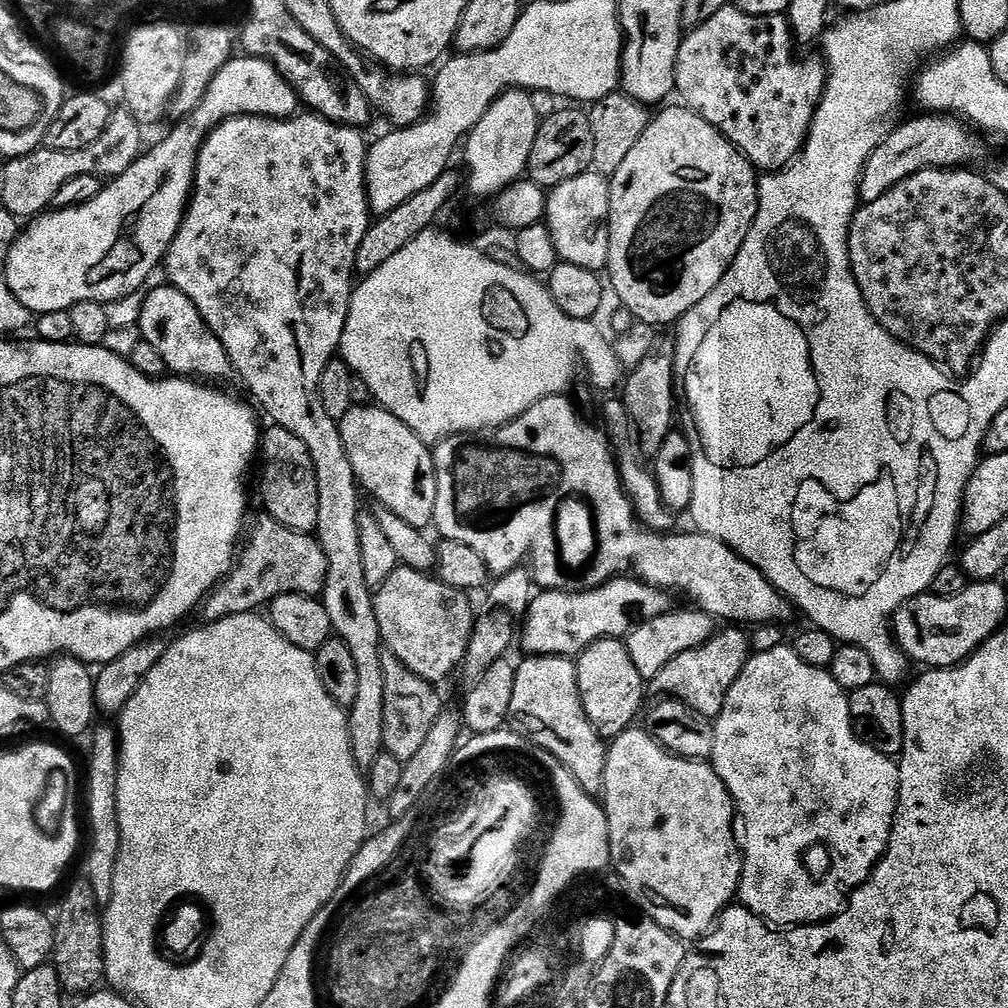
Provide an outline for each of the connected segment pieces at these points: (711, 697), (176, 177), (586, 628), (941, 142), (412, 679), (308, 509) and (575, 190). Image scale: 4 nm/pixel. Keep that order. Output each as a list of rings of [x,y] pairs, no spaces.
[[[728,626],[717,631],[716,635],[694,650],[686,650],[686,654],[678,654],[656,675],[654,687],[664,698],[680,700],[692,712],[705,718],[715,718],[722,714],[726,694],[730,694],[730,686],[738,682],[738,674],[746,666],[750,655],[750,636],[743,627]]]
[[[247,54],[233,55],[214,76],[214,82],[210,82],[206,98],[202,98],[202,102],[191,114],[176,122],[177,125],[169,130],[165,140],[158,141],[152,149],[149,147],[141,154],[130,166],[130,170],[109,179],[90,202],[77,208],[45,211],[29,223],[32,225],[28,229],[25,227],[19,233],[7,249],[8,257],[2,264],[6,282],[10,282],[10,290],[14,290],[14,298],[18,298],[26,310],[39,314],[54,310],[66,312],[82,302],[106,305],[125,296],[135,297],[139,288],[141,290],[145,287],[150,270],[161,267],[172,239],[182,226],[184,213],[188,211],[188,201],[192,199],[196,159],[204,139],[222,121],[233,120],[236,116],[291,118],[297,115],[296,104],[298,105],[296,89],[277,72],[270,61]]]
[[[617,578],[601,588],[541,591],[532,600],[522,629],[525,653],[534,656],[575,658],[594,642],[627,637],[644,620],[673,611],[673,597],[663,588],[645,584],[639,578]]]
[[[951,114],[919,115],[913,120],[905,119],[897,124],[895,130],[878,146],[878,150],[870,154],[860,179],[860,199],[864,204],[878,202],[882,194],[898,186],[898,182],[910,178],[915,172],[927,168],[960,170],[965,166],[975,165],[972,164],[975,160],[983,158],[985,137],[965,121]]]
[[[381,651],[382,670],[386,682],[386,706],[384,707],[384,751],[394,754],[394,758],[408,761],[425,744],[430,728],[438,722],[442,711],[440,691],[437,685],[426,678],[418,678],[393,652]]]
[[[279,426],[265,427],[258,453],[258,472],[259,468],[263,511],[290,530],[315,533],[318,526],[318,474],[314,474],[314,458],[310,458],[305,443],[290,434],[290,430]]]
[[[593,170],[562,182],[562,186],[547,193],[548,205],[544,211],[543,223],[554,238],[561,261],[574,266],[586,266],[586,270],[600,272],[607,269],[610,258],[610,184],[599,172]]]

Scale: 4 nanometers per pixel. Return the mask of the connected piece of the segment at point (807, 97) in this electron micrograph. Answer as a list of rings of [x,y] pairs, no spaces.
[[[735,6],[718,10],[714,18],[691,29],[680,41],[676,92],[684,99],[681,101],[717,128],[753,168],[764,174],[779,172],[800,155],[828,81],[828,65],[819,55],[799,60],[796,51],[787,15],[751,16]]]

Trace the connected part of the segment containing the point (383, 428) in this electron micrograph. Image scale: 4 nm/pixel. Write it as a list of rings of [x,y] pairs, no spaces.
[[[353,406],[338,423],[346,454],[350,454],[350,466],[354,466],[361,489],[367,495],[369,492],[377,505],[389,508],[398,518],[410,522],[410,526],[427,529],[436,515],[438,498],[433,449],[419,440],[410,426],[379,406]]]

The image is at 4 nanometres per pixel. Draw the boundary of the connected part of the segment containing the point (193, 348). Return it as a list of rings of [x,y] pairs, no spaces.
[[[167,286],[149,291],[146,296],[138,325],[143,340],[162,354],[169,373],[180,378],[207,378],[212,382],[224,382],[220,380],[233,375],[234,369],[222,342],[218,342],[214,330],[210,330],[202,314],[198,314],[198,306],[194,306],[182,290]]]

